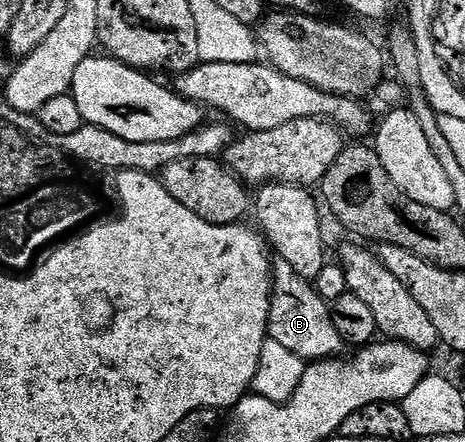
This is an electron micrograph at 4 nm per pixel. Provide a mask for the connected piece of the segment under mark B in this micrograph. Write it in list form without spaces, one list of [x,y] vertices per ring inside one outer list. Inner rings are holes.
[[[272,259],[273,264],[273,307],[269,313],[268,337],[283,344],[290,352],[295,352],[306,364],[333,360],[338,357],[347,343],[339,336],[330,303],[321,295],[320,289],[310,279],[301,278],[287,260]]]

